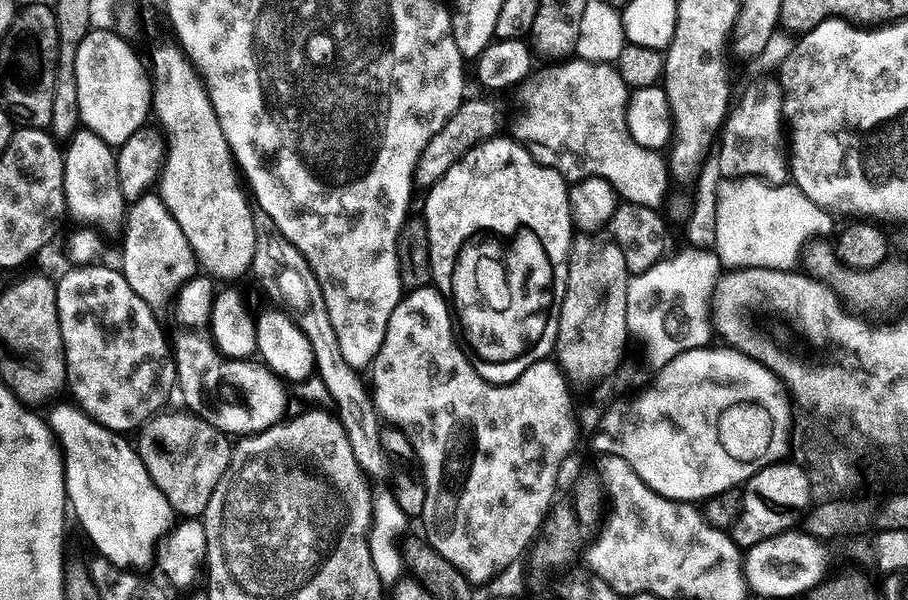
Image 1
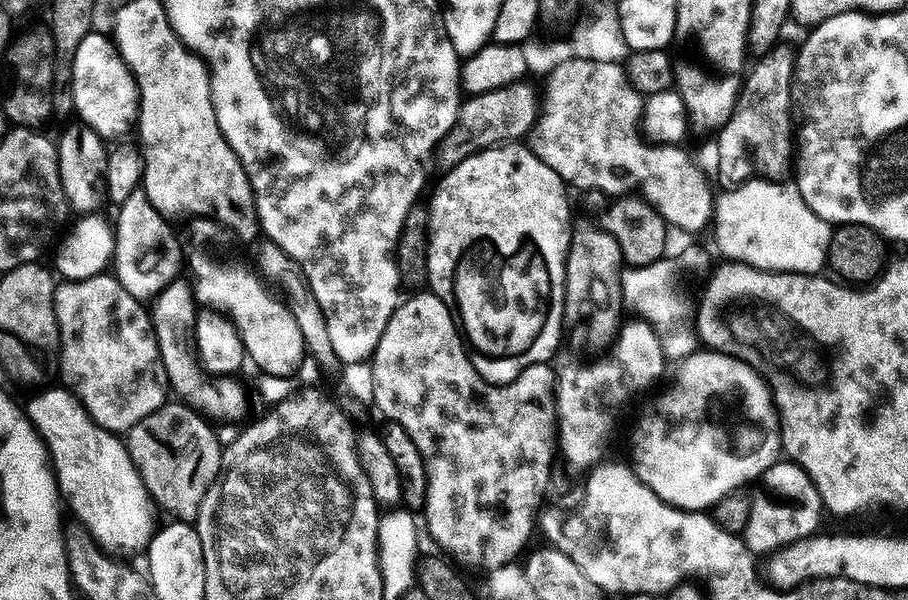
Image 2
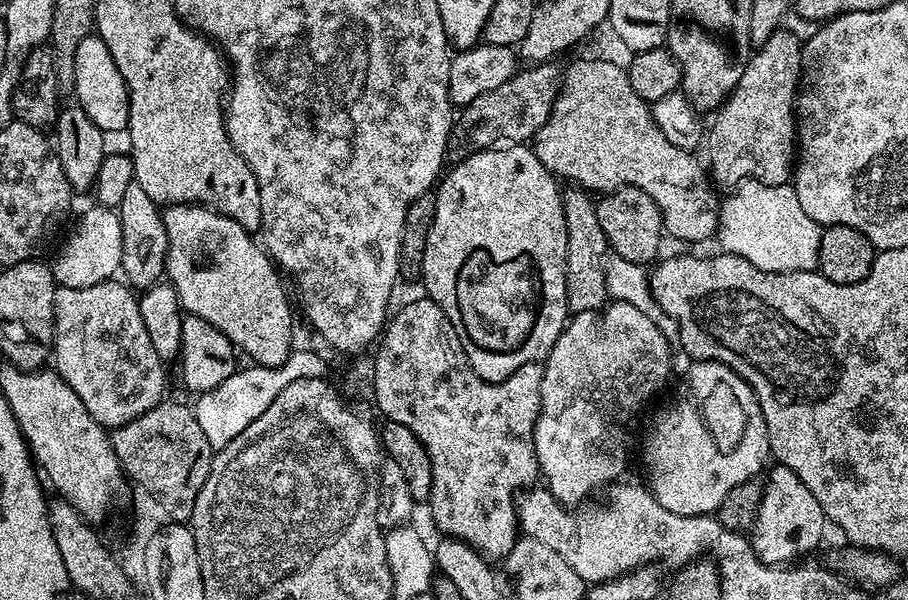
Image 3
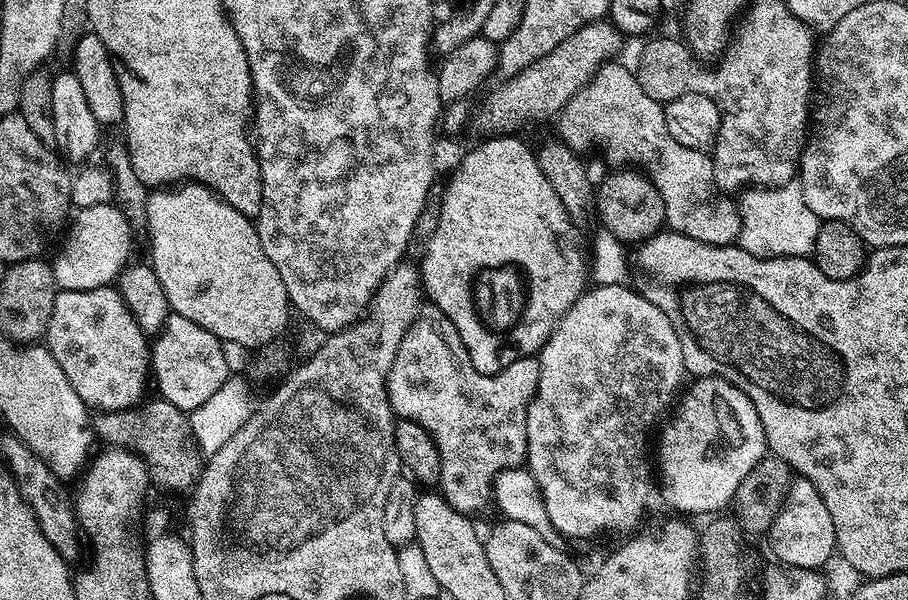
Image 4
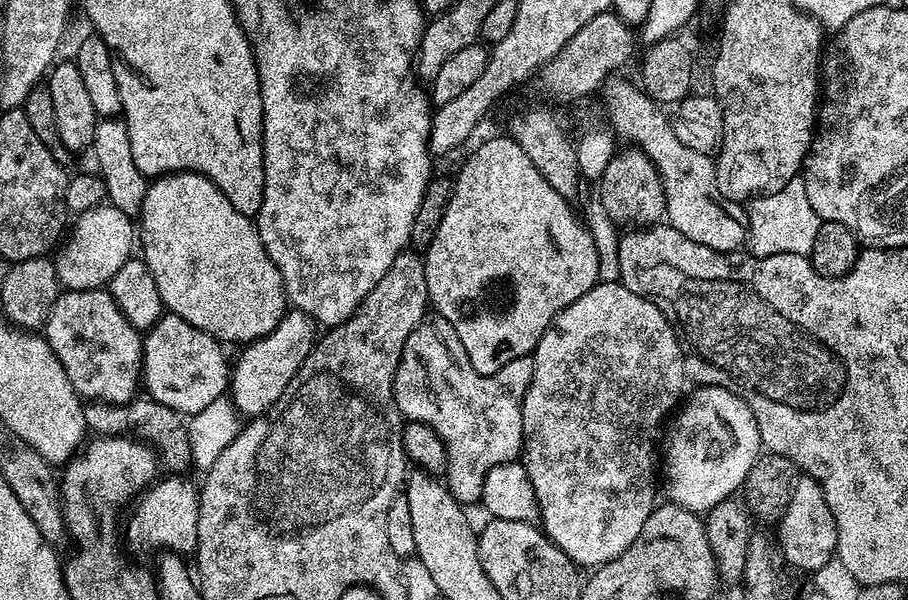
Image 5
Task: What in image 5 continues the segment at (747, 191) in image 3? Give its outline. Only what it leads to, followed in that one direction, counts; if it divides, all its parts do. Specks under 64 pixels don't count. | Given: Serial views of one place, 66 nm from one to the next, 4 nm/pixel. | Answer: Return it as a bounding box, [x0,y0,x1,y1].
[747,177,821,259]

